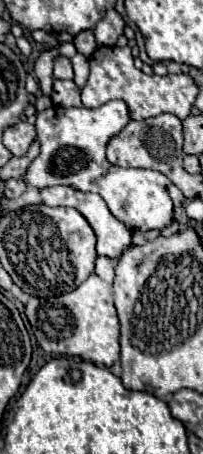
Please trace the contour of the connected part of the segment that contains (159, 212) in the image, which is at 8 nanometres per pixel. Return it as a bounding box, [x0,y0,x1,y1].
[26,101,174,231]

